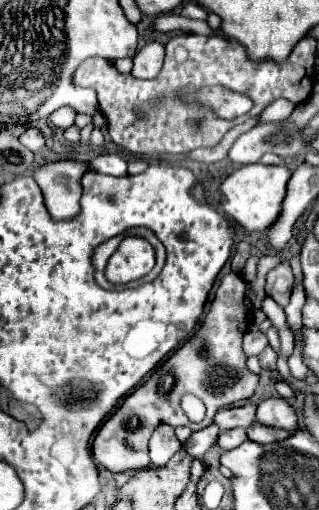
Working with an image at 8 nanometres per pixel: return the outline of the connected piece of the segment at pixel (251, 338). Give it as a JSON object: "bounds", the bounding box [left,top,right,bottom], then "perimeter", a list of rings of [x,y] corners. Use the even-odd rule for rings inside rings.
{"bounds":[243,325,269,357],"perimeter":[[[255,325],[249,327],[249,331],[247,331],[245,337],[243,337],[243,351],[245,351],[245,355],[247,355],[247,357],[259,355],[267,345],[269,345],[269,343],[267,343],[265,333],[259,333]]]}

